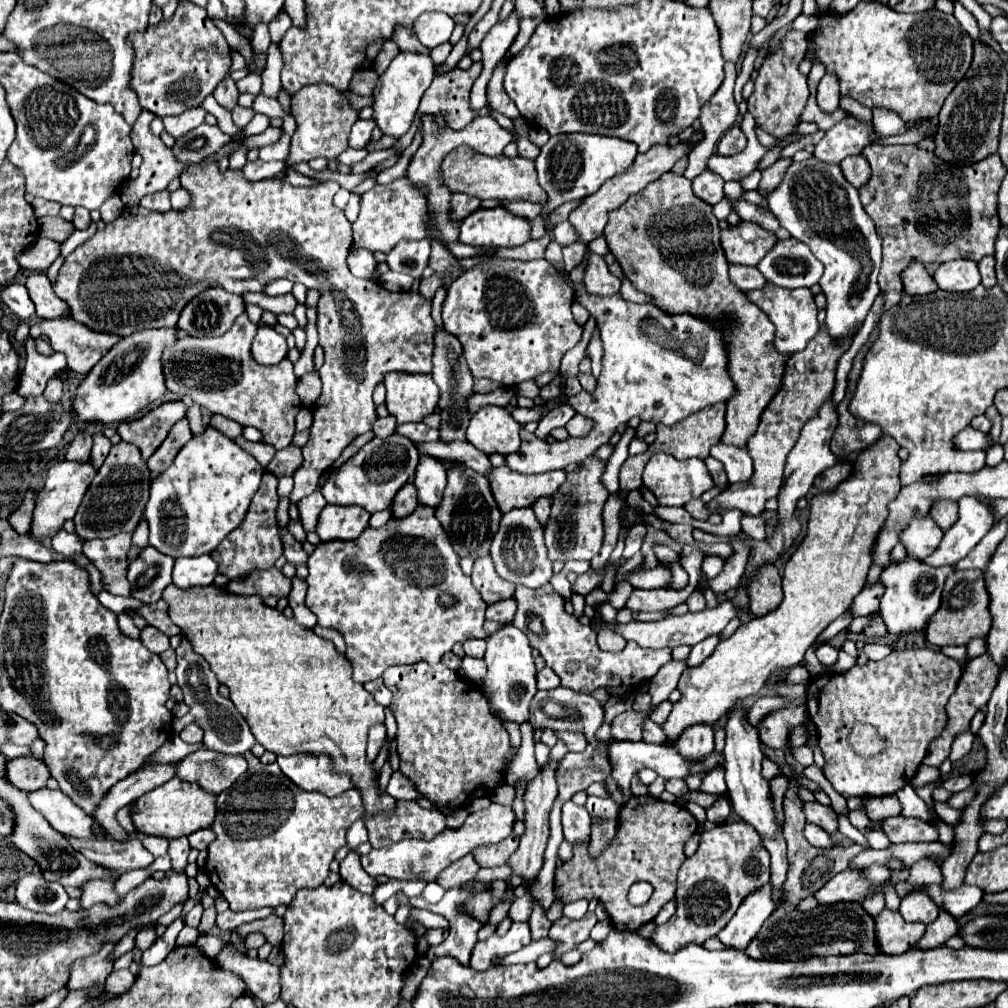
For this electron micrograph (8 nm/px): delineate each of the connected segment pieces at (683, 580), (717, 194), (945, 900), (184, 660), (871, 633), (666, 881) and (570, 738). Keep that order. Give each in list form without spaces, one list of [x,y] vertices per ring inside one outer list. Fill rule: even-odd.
[[[671,563],[671,569],[673,569],[673,581],[671,581],[671,589],[683,589],[687,583],[689,583],[689,577],[685,573],[685,569],[681,565],[673,565]]]
[[[703,171],[701,175],[697,175],[693,179],[693,191],[697,197],[701,197],[703,201],[709,201],[711,205],[719,203],[725,193],[723,193],[723,179],[717,177],[717,173],[709,173],[709,171]]]
[[[923,885],[923,889],[927,889],[929,895],[933,895],[933,901],[939,907],[945,905],[945,909],[949,909],[949,913],[953,913],[955,917],[967,915],[985,897],[985,891],[983,889],[971,887],[971,885],[961,885],[961,889],[953,889],[953,893],[941,893],[941,887],[939,885],[929,885],[929,887]]]
[[[181,635],[181,643],[175,649],[175,653],[177,653],[177,667],[175,667],[177,685],[183,689],[183,695],[185,695],[183,701],[189,707],[189,713],[173,723],[173,731],[179,733],[189,723],[197,723],[203,729],[205,747],[209,747],[213,751],[221,751],[221,753],[239,753],[239,755],[251,751],[251,747],[257,743],[257,739],[251,733],[245,717],[235,709],[231,699],[225,699],[219,695],[217,677],[211,673],[207,661],[193,651],[193,647],[189,645],[189,639],[185,635]]]
[[[875,617],[873,623],[865,629],[865,635],[867,635],[867,637],[881,637],[881,635],[885,635],[885,633],[887,633],[887,629],[885,629],[885,623],[881,621],[881,617]]]
[[[651,795],[633,797],[629,805],[621,807],[617,835],[601,857],[591,859],[587,853],[587,843],[573,847],[573,859],[565,861],[555,871],[555,893],[565,903],[581,897],[591,901],[595,897],[605,905],[613,927],[637,931],[641,925],[655,919],[661,907],[675,897],[677,869],[685,861],[683,847],[697,827],[697,819],[675,803],[665,803]],[[635,881],[649,881],[655,889],[643,907],[633,907],[627,901],[627,891]]]
[[[561,731],[561,733],[555,733],[557,739],[561,739],[569,751],[575,751],[575,753],[581,753],[587,745],[587,739],[581,731]]]

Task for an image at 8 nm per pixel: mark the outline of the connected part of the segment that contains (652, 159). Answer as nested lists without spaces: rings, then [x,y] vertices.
[[[693,131],[691,139],[687,139],[687,141],[679,141],[677,145],[667,145],[667,143],[665,143],[665,145],[653,145],[649,151],[639,153],[637,159],[633,161],[633,165],[631,165],[625,173],[621,173],[621,175],[605,181],[605,185],[601,185],[601,189],[599,189],[597,193],[585,197],[583,203],[569,215],[569,223],[571,223],[571,225],[575,227],[575,231],[577,231],[577,241],[589,245],[593,239],[597,239],[597,237],[603,233],[603,227],[605,227],[605,223],[607,223],[607,213],[609,213],[611,209],[617,209],[619,205],[623,205],[623,203],[627,201],[627,197],[639,193],[639,191],[645,189],[651,181],[655,181],[655,179],[661,177],[663,173],[671,171],[671,167],[673,167],[679,159],[687,157],[703,139],[705,139],[705,133],[703,133],[703,131]]]

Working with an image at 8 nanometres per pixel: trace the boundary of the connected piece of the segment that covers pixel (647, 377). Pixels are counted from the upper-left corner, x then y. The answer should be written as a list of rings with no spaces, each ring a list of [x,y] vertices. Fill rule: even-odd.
[[[551,241],[545,249],[545,259],[558,270],[559,274],[565,281],[569,281],[569,285],[575,291],[575,301],[581,303],[595,319],[599,317],[599,331],[601,331],[601,341],[603,341],[603,369],[601,375],[597,379],[597,389],[589,395],[589,393],[579,393],[575,397],[569,399],[569,405],[581,413],[587,415],[595,421],[593,433],[589,433],[587,437],[581,437],[576,440],[569,437],[564,441],[555,441],[553,445],[547,445],[545,441],[539,441],[533,433],[523,431],[523,445],[519,447],[519,451],[505,455],[505,465],[517,473],[523,475],[531,475],[531,473],[547,473],[553,469],[565,469],[571,463],[581,463],[585,461],[585,457],[589,457],[597,447],[609,443],[609,437],[615,433],[615,429],[621,423],[627,423],[631,417],[639,417],[641,421],[651,421],[655,425],[675,425],[677,421],[687,419],[689,415],[701,411],[703,407],[715,405],[715,403],[725,403],[729,401],[735,393],[737,387],[729,375],[729,349],[727,349],[727,333],[729,333],[729,325],[723,325],[723,321],[713,321],[707,317],[699,317],[693,313],[681,313],[681,315],[671,315],[661,311],[659,307],[647,303],[647,305],[639,305],[633,301],[625,301],[621,297],[621,293],[609,295],[609,297],[599,297],[599,295],[591,295],[585,291],[583,283],[573,283],[569,273],[565,271],[563,265],[563,253],[561,247],[557,245],[557,241]],[[673,333],[677,333],[677,353],[673,353]],[[647,355],[671,355],[667,361],[667,365],[663,361],[655,361],[655,357],[647,357]]]

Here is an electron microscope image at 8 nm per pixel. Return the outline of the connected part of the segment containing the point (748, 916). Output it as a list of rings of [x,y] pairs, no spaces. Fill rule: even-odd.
[[[767,881],[757,891],[747,895],[733,915],[733,919],[719,931],[717,939],[729,947],[745,949],[749,941],[759,933],[763,921],[775,911],[773,903],[773,885]]]

